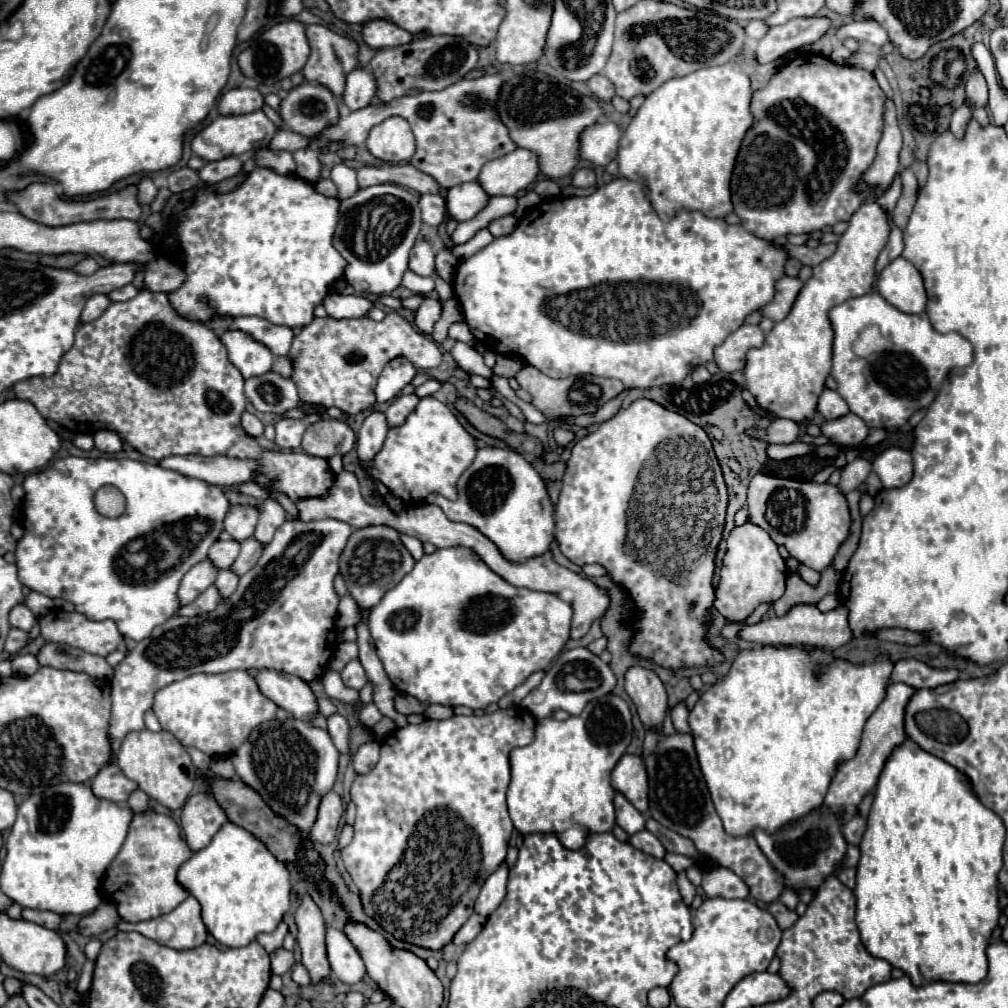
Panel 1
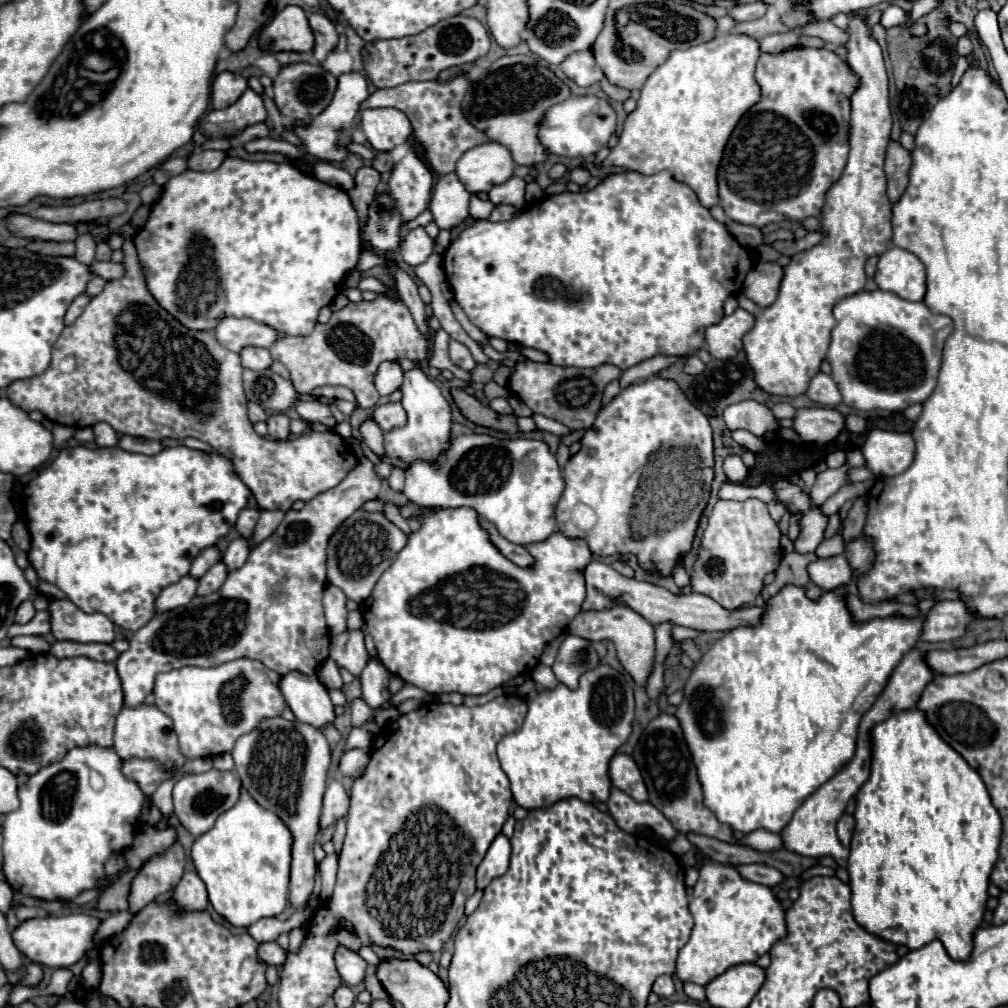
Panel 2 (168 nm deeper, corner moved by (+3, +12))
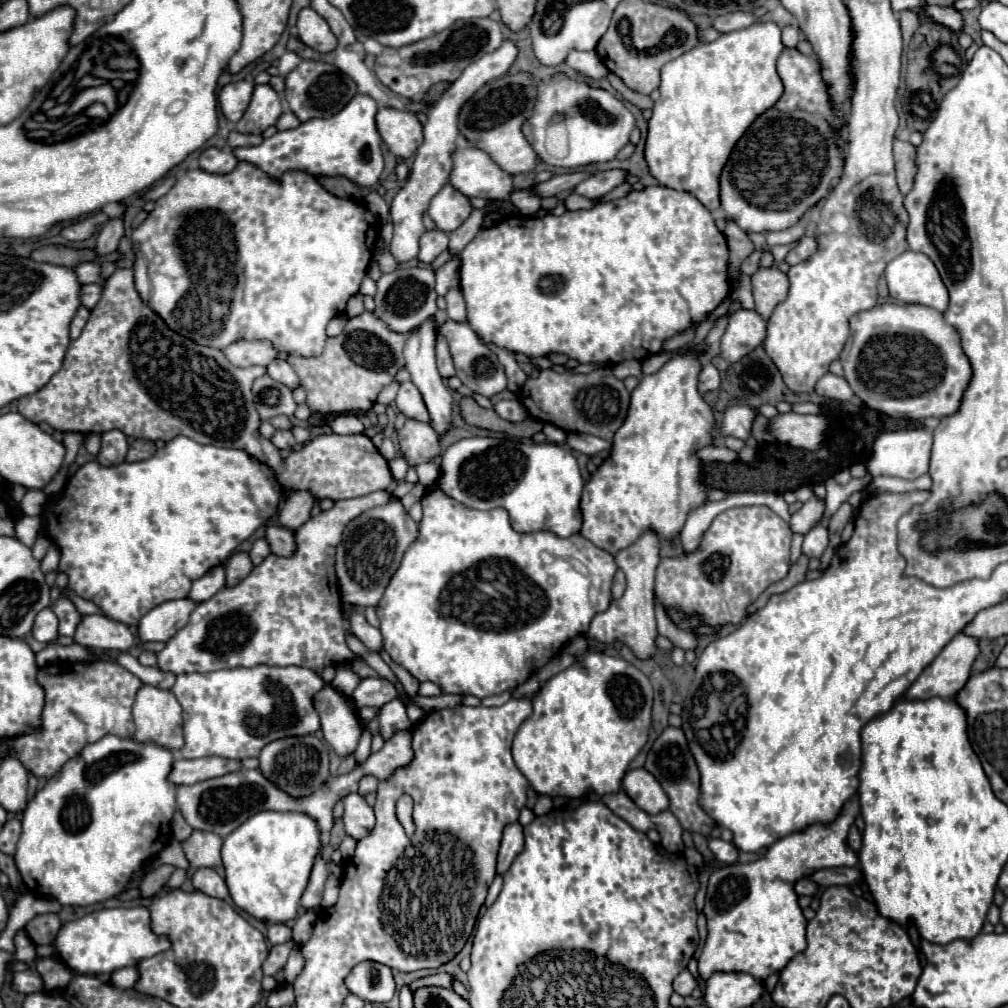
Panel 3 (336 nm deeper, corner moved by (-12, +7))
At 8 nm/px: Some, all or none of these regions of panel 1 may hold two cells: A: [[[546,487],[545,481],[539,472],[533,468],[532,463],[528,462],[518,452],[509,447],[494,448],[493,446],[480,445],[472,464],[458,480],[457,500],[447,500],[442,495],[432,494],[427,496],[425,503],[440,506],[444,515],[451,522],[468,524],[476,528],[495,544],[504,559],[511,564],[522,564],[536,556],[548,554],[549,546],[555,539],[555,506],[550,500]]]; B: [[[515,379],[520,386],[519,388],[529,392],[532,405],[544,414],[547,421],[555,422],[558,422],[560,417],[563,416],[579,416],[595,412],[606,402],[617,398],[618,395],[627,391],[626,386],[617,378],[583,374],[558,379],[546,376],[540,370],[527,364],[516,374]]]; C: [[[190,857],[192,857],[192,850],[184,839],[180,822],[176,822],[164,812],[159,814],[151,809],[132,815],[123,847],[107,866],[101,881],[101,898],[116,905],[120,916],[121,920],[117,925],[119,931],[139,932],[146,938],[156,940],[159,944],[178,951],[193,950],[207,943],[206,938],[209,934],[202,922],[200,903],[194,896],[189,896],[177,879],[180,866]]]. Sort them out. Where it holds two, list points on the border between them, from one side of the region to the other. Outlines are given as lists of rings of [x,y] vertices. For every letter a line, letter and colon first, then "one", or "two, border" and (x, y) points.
A: one
B: one
C: two, border (188, 897), (164, 915), (135, 922), (121, 919)

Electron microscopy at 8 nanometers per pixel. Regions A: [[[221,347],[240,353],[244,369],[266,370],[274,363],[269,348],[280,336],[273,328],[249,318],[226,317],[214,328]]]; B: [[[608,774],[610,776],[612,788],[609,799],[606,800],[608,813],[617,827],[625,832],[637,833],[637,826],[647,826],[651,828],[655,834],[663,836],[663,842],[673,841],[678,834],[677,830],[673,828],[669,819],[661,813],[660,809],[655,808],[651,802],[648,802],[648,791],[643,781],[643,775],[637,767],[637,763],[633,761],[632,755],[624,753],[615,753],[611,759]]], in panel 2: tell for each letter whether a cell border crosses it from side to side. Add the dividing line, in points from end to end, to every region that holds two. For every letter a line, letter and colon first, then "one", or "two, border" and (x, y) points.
A: two, border (268, 349), (265, 347), (247, 346), (240, 353)
B: two, border (612, 787), (624, 791), (637, 801), (647, 802)

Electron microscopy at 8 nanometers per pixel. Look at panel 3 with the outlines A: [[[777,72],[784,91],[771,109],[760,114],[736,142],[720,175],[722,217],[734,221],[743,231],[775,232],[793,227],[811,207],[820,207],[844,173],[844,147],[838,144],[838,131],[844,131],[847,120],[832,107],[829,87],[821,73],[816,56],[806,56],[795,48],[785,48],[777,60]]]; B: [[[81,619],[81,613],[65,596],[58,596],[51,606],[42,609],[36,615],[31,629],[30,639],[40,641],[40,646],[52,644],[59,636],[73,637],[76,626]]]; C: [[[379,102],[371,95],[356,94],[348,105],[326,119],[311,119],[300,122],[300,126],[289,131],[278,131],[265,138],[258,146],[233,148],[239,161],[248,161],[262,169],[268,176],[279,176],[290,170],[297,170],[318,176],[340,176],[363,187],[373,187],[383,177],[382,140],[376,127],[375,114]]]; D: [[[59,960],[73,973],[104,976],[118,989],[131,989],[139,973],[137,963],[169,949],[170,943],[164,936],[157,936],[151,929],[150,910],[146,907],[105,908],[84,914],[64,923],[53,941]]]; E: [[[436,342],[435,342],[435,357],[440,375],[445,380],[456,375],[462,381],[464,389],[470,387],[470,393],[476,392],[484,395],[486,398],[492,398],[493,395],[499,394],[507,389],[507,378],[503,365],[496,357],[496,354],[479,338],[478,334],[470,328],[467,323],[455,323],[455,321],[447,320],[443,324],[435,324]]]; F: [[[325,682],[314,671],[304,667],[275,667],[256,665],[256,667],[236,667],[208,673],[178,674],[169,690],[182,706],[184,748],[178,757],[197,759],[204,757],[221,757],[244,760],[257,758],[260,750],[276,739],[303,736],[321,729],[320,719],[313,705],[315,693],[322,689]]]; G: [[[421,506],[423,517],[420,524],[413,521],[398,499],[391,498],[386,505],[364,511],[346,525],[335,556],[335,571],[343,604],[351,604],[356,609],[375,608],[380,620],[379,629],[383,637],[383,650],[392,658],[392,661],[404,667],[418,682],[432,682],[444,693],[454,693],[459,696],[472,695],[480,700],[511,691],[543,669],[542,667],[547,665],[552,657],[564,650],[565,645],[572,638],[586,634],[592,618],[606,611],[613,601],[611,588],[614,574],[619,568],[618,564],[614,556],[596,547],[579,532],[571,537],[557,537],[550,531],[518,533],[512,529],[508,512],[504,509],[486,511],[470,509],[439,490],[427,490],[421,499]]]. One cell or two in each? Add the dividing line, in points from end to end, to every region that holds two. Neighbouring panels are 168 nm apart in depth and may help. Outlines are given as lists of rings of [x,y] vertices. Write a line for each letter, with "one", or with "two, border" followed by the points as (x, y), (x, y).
A: one
B: two, border (51, 606), (50, 608), (58, 621), (57, 633), (59, 635)
C: one
D: two, border (136, 966), (116, 968), (107, 975)
E: two, border (440, 325), (439, 330), (448, 345), (455, 374)
F: one
G: two, border (418, 524), (416, 538), (405, 550), (399, 566), (389, 579), (383, 595), (375, 607)

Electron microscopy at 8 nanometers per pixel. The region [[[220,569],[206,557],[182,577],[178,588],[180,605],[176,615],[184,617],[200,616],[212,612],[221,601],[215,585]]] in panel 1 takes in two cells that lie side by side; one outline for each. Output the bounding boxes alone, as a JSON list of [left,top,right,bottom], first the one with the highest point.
[[178,557,220,606],[176,585,221,617]]

